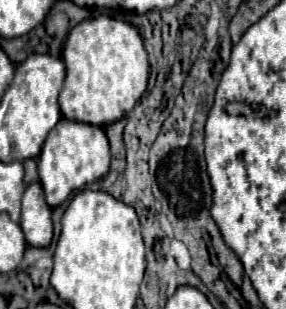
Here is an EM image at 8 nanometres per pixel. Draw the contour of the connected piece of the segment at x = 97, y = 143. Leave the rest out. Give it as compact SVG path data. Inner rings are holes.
M62 118L48 134L42 154L38 156L38 174L50 208L60 206L72 192L100 180L110 168L110 146L100 126L70 122Z

